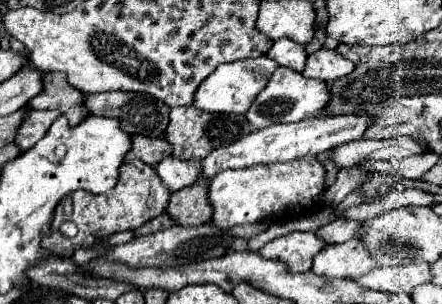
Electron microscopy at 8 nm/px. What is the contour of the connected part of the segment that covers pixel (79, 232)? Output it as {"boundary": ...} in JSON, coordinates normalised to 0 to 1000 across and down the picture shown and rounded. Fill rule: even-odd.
{"boundary":[[[312,523],[285,530],[271,549],[262,609],[244,635],[213,641],[199,628],[167,628],[149,641],[122,694],[122,727],[113,747],[118,766],[95,786],[95,806],[100,819],[113,819],[122,839],[163,845],[167,819],[176,813],[208,813],[208,799],[226,780],[244,780],[253,766],[285,753],[312,753],[330,727],[367,707],[371,681],[380,674],[380,655],[385,628],[367,609],[367,595],[357,589],[339,543]],[[140,740],[154,740],[167,766],[163,773],[140,766]]]}

